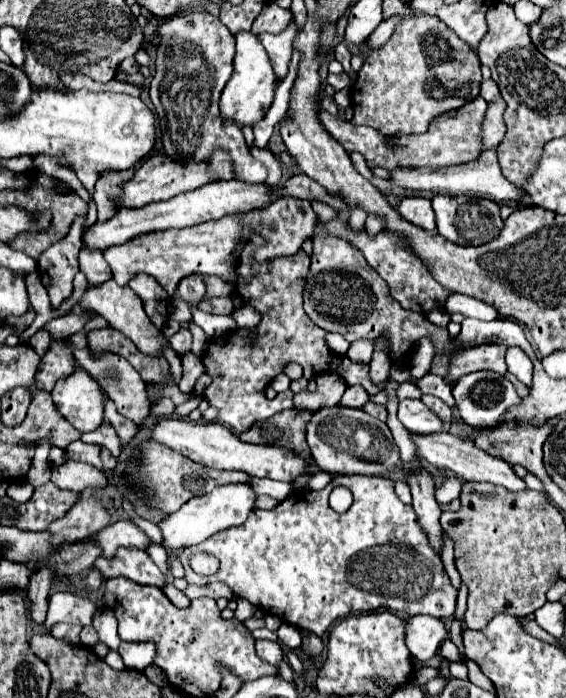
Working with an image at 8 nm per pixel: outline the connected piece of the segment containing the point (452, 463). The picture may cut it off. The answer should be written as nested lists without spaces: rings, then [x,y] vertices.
[[[443,431],[441,433],[429,433],[429,435],[411,435],[411,441],[417,447],[417,451],[415,451],[417,459],[427,461],[429,465],[439,467],[439,469],[451,469],[461,479],[467,479],[467,481],[489,481],[489,483],[495,483],[495,485],[503,485],[509,491],[523,491],[525,489],[523,479],[519,479],[513,473],[513,467],[507,461],[497,459],[497,457],[477,449],[471,441],[457,439],[457,437],[453,437],[449,433],[443,433]]]

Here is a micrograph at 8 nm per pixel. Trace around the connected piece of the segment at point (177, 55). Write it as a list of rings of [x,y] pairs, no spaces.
[[[207,13],[173,15],[157,27],[153,45],[153,79],[149,95],[157,111],[165,153],[173,161],[205,161],[215,149],[225,149],[237,165],[237,179],[261,183],[267,177],[265,165],[255,161],[243,139],[241,127],[225,125],[219,113],[219,95],[233,73],[233,35]]]

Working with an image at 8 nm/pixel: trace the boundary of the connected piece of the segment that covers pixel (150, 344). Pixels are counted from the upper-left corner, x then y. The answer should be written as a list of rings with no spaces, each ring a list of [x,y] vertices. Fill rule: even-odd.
[[[113,279],[105,281],[105,285],[87,285],[87,289],[85,289],[85,293],[83,293],[83,297],[79,299],[77,305],[85,311],[93,311],[93,313],[101,315],[113,329],[127,335],[137,345],[139,351],[143,351],[147,355],[161,353],[161,343],[165,339],[157,331],[157,327],[153,327],[153,323],[149,321],[149,317],[143,311],[141,299],[129,287],[119,287]]]

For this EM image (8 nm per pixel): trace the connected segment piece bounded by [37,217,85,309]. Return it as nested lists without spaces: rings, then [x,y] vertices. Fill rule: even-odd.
[[[77,217],[67,236],[63,237],[61,241],[57,241],[55,245],[51,245],[39,257],[41,259],[41,265],[37,267],[37,271],[39,271],[39,277],[41,277],[43,287],[49,293],[49,299],[51,299],[53,309],[57,309],[73,293],[73,277],[79,271],[78,256],[82,249],[81,229],[83,229],[83,223],[85,223],[85,217]]]

